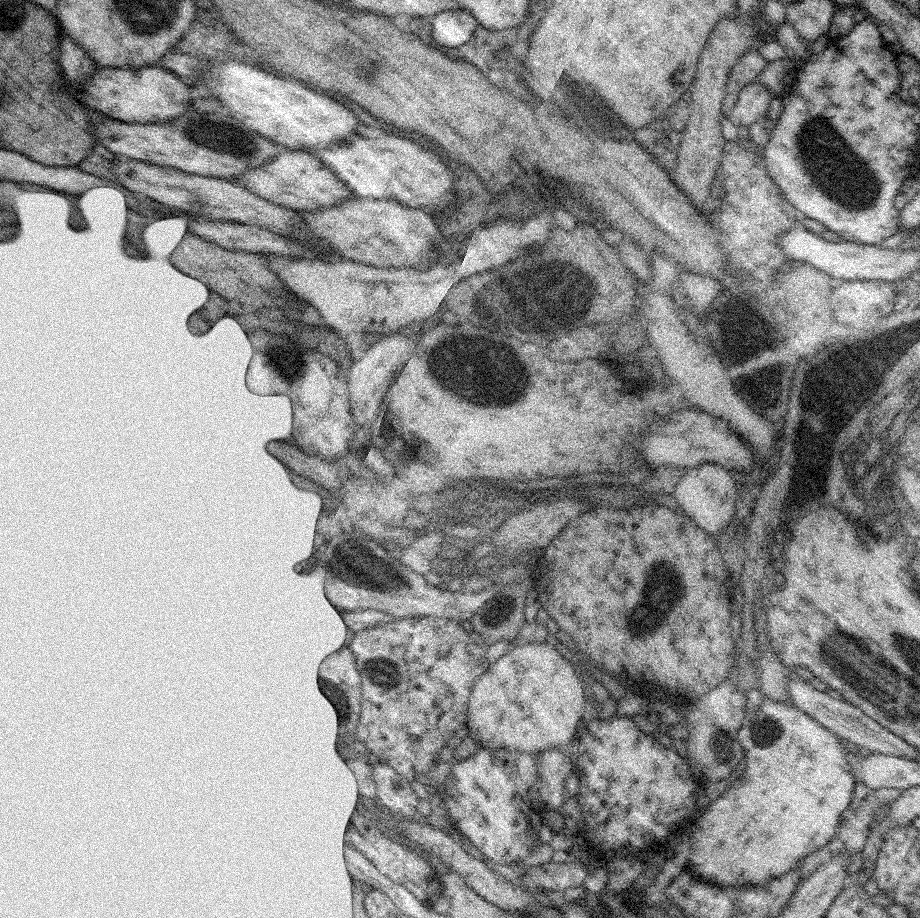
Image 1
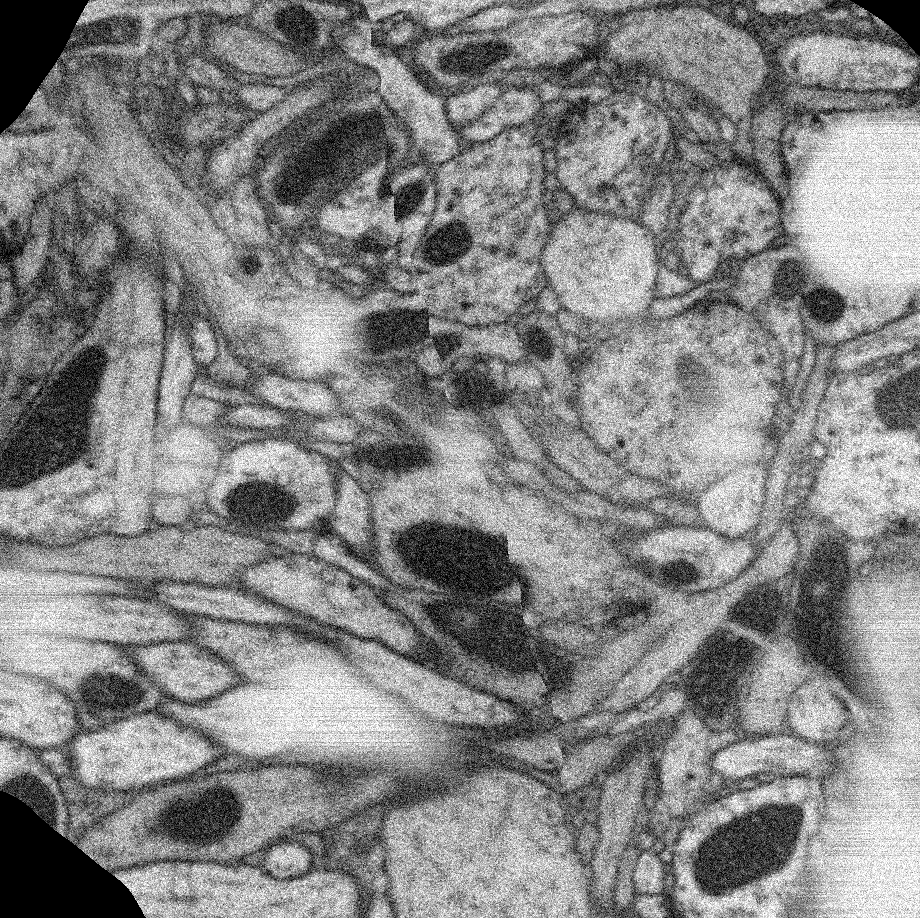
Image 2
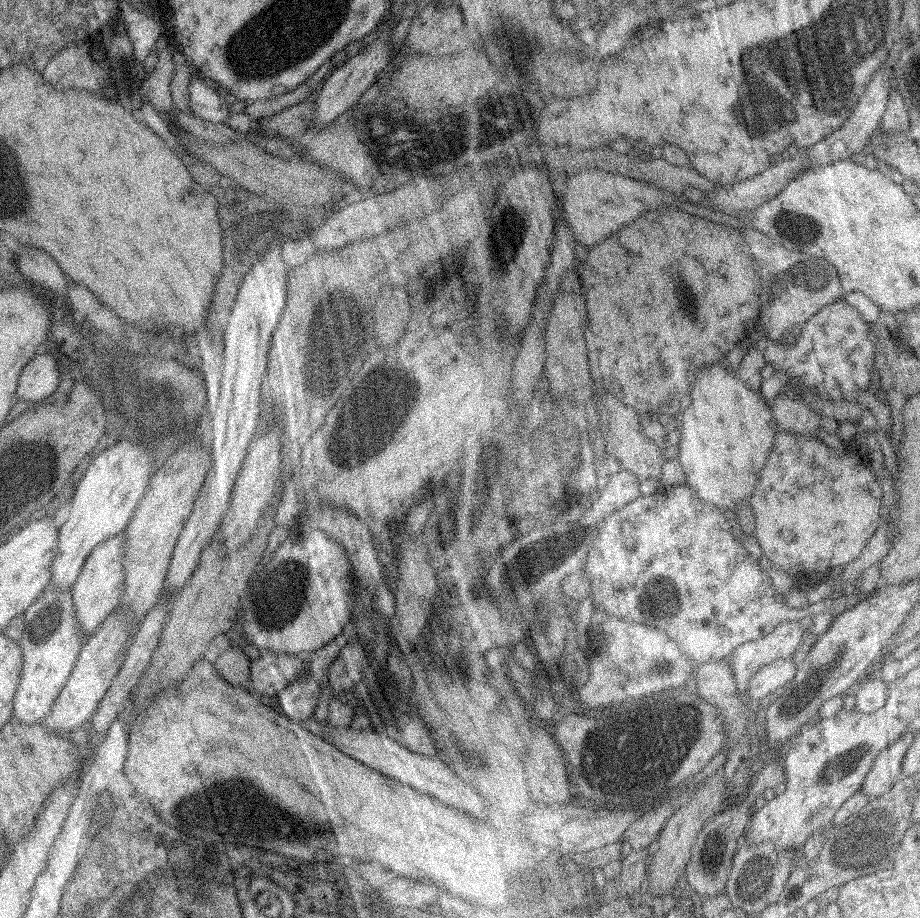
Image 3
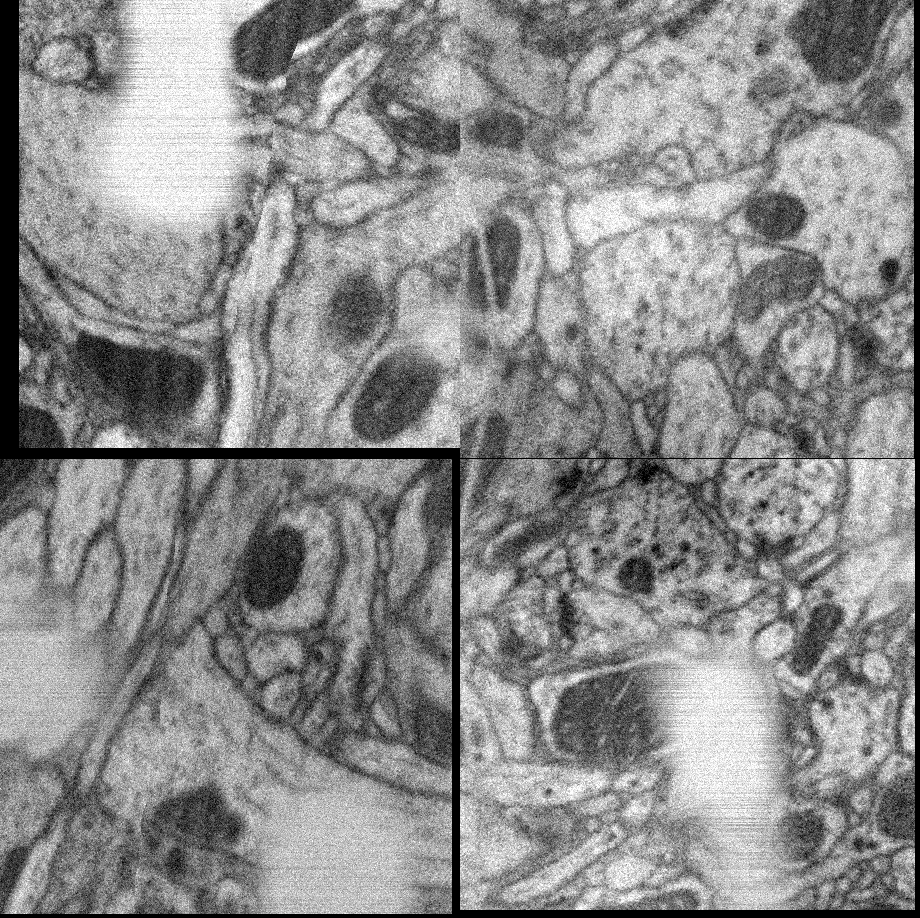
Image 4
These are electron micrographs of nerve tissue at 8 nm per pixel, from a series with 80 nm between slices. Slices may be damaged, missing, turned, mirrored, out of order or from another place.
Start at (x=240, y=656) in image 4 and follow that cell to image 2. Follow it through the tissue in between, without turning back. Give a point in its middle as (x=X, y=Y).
(x=172, y=510)

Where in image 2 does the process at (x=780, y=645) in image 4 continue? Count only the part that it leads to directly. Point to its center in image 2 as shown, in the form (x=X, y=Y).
(x=470, y=104)

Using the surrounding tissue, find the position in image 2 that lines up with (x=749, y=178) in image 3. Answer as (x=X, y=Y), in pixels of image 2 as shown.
(x=841, y=377)

